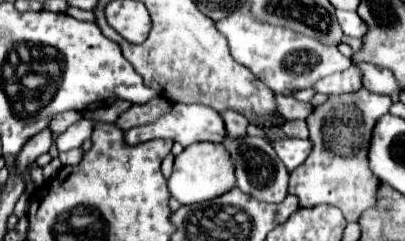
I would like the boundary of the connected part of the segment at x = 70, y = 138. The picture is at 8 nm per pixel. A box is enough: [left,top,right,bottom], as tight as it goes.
[55,116,95,152]

